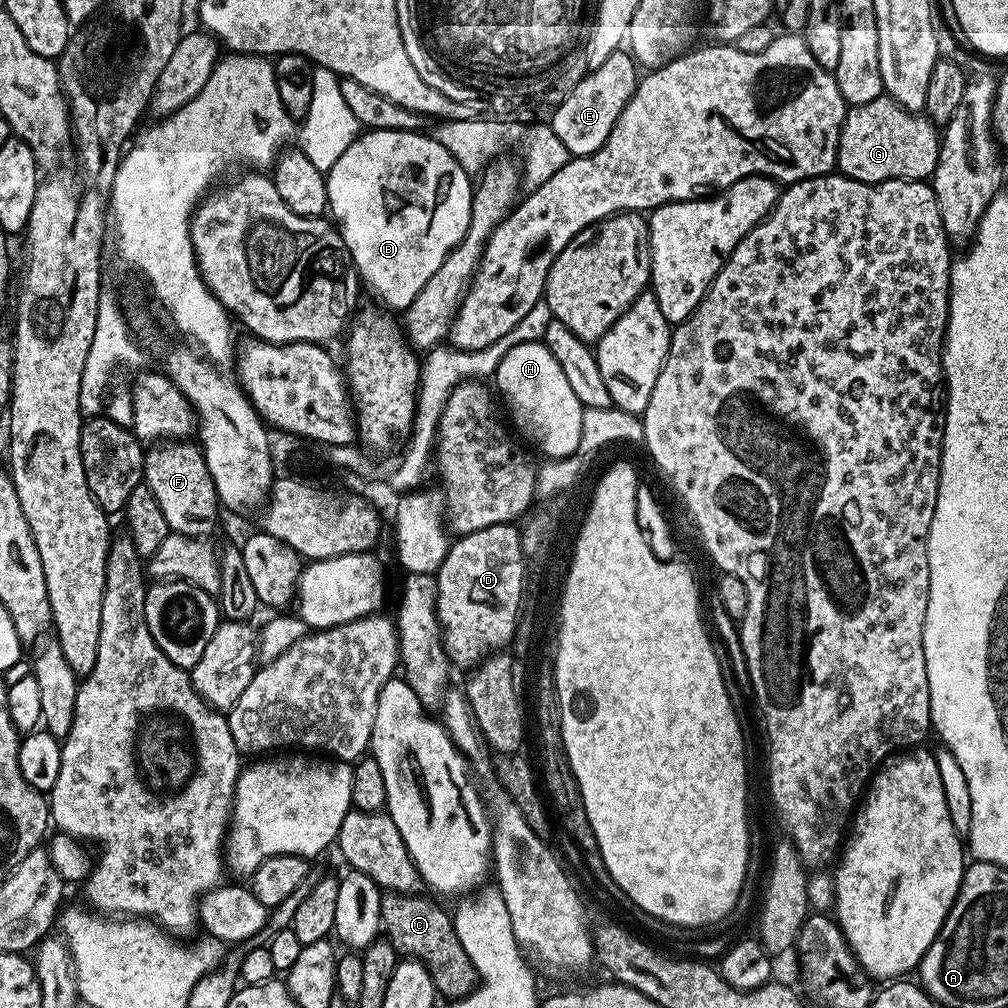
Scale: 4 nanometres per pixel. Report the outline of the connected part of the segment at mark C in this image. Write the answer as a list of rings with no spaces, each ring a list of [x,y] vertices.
[[[385,891],[380,897],[380,922],[383,935],[392,941],[397,953],[426,966],[441,997],[449,996],[449,1001],[455,1002],[476,989],[476,967],[470,962],[466,950],[462,950],[462,942],[458,942],[452,916],[444,913],[434,901],[427,900],[424,894]]]

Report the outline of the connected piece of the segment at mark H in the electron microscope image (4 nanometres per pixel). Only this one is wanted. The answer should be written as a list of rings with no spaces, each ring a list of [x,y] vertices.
[[[528,341],[514,346],[498,362],[494,381],[495,391],[502,404],[504,399],[503,407],[511,427],[517,433],[524,432],[525,441],[533,440],[545,452],[544,456],[553,461],[566,459],[578,450],[586,408],[578,394],[574,394],[566,374],[562,374],[558,358],[550,354],[544,343]]]

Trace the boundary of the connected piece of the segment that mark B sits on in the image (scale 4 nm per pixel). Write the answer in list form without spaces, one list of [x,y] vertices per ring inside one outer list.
[[[398,130],[365,131],[357,136],[354,143],[346,146],[346,150],[326,172],[328,212],[331,219],[338,229],[340,237],[344,239],[344,244],[348,248],[348,254],[355,271],[356,268],[360,271],[360,276],[364,279],[365,286],[385,304],[385,306],[383,305],[385,309],[397,308],[397,310],[403,310],[410,306],[410,302],[414,302],[414,298],[418,298],[422,286],[426,286],[426,282],[430,282],[430,278],[434,278],[438,266],[442,266],[442,262],[452,253],[456,243],[466,234],[468,223],[470,222],[474,184],[471,179],[468,181],[469,173],[452,157],[450,150],[446,150],[446,146],[442,146],[431,135],[423,136],[424,134],[420,130],[414,132],[399,132]]]

